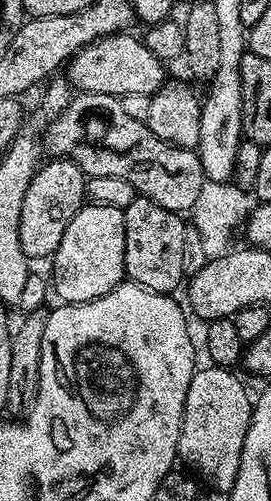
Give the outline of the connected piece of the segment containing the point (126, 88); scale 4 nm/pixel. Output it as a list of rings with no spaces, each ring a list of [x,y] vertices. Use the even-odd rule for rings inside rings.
[[[128,31],[115,33],[80,49],[66,65],[66,77],[71,88],[82,93],[101,93],[118,98],[156,93],[166,81],[165,62],[159,61],[139,36],[132,35]]]

